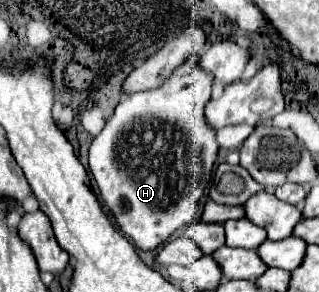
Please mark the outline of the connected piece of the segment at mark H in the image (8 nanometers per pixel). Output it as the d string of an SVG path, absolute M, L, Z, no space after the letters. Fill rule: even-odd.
M190 56L188 62L178 66L160 88L136 92L124 98L104 130L90 144L90 172L96 178L100 196L120 232L142 250L154 250L174 230L192 220L218 156L214 130L206 126L204 118L204 106L210 100L212 74L202 74L202 70L198 70L198 58L200 56Z

